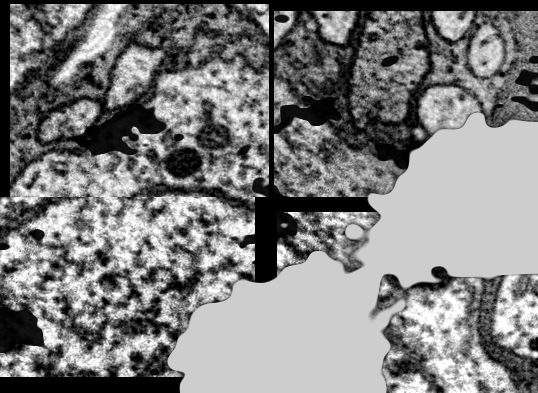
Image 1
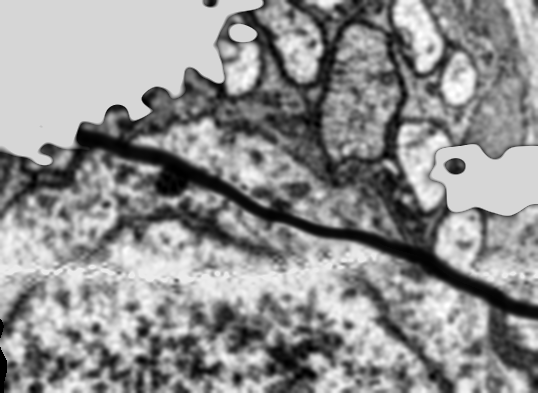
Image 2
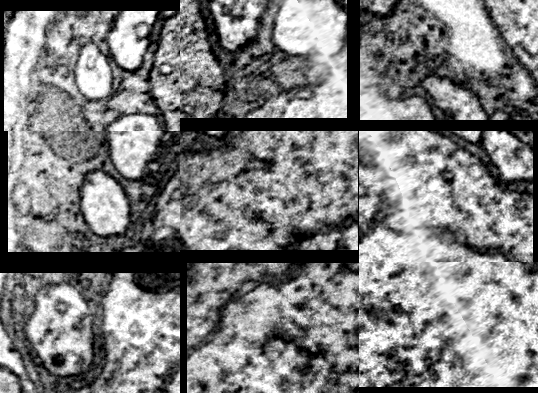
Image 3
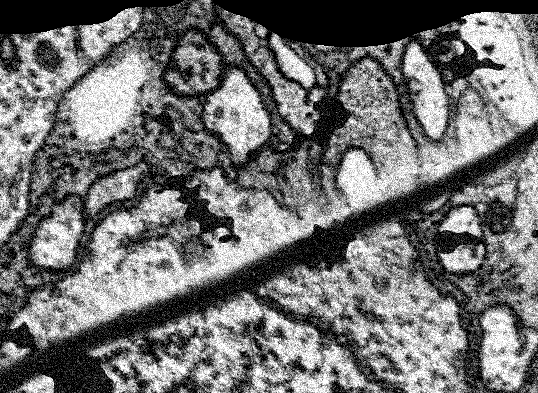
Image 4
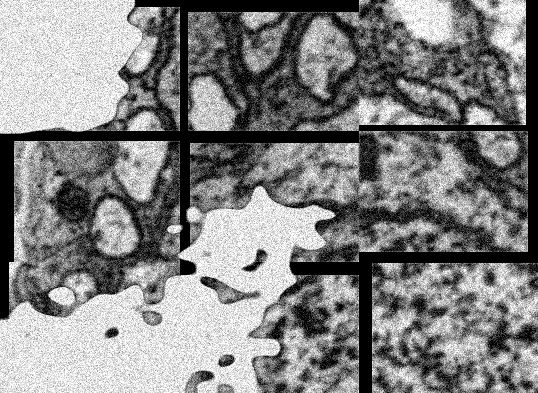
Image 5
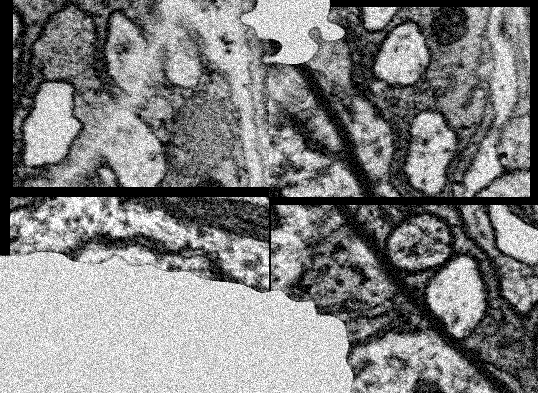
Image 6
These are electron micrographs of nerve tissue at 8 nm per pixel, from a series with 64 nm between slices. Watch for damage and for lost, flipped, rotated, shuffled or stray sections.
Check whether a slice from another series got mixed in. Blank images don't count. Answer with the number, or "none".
none

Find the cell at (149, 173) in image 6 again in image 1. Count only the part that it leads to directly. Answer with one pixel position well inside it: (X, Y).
(452, 115)

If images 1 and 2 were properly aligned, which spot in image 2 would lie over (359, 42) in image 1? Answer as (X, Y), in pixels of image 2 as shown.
(332, 76)

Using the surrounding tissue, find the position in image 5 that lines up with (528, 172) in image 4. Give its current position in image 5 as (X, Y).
(39, 160)

